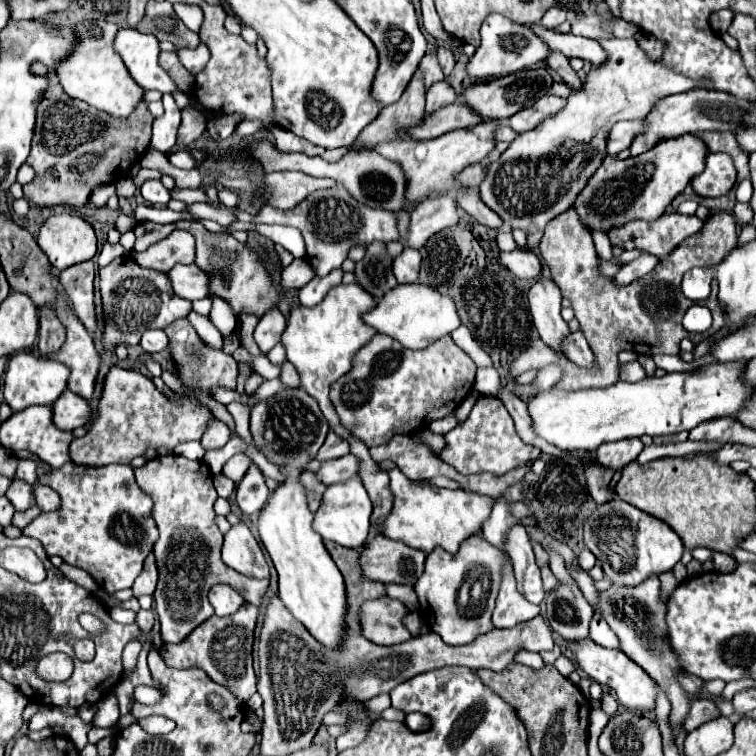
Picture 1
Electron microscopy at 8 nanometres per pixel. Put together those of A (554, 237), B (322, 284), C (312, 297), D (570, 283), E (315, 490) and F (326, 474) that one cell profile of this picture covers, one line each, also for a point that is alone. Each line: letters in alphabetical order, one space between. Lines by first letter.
A D
B C
E
F

